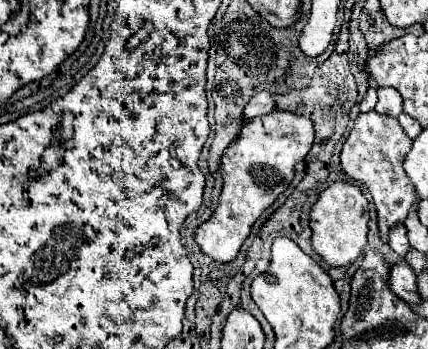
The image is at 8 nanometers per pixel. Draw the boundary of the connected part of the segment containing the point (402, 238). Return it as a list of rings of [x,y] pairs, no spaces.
[[[394,226],[394,230],[390,230],[390,248],[398,256],[406,258],[410,246],[408,246],[408,238],[406,238],[406,228],[404,226]]]

